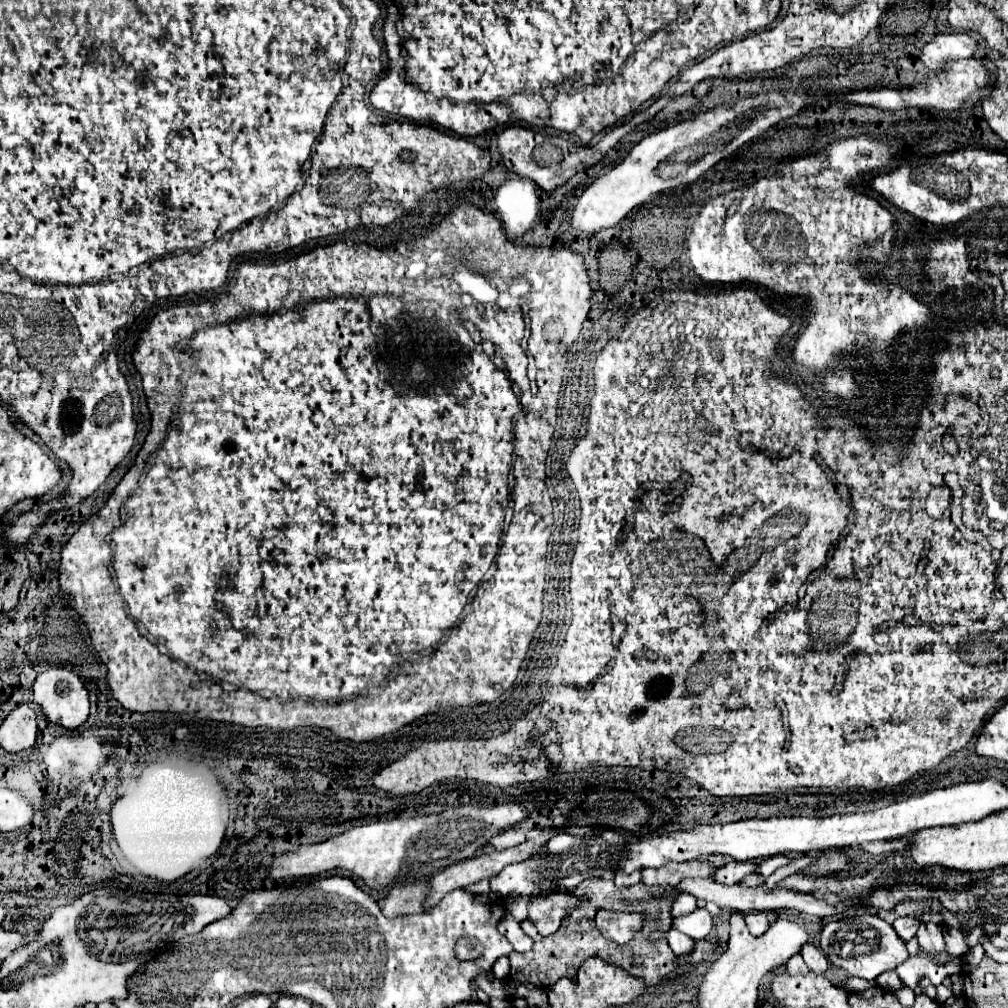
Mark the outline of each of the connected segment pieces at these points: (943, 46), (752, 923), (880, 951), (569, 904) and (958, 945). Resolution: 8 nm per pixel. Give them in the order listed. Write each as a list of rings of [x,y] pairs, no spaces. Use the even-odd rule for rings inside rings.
[[[940,34],[922,48],[920,60],[930,68],[938,70],[946,60],[972,58],[976,42],[968,34]]]
[[[752,912],[745,915],[744,919],[752,936],[762,936],[770,926],[765,912]]]
[[[862,914],[824,924],[820,930],[820,948],[832,966],[846,970],[850,976],[870,982],[878,974],[894,970],[898,964],[902,964],[908,958],[906,944],[900,942],[896,930],[876,914]]]
[[[552,892],[546,896],[530,898],[528,902],[528,918],[536,928],[540,936],[550,936],[560,928],[560,922],[580,904],[584,904],[586,898],[578,898],[570,892]]]
[[[944,928],[944,942],[946,942],[944,950],[948,950],[948,958],[962,958],[970,950],[970,946],[964,940],[964,934],[956,928]]]

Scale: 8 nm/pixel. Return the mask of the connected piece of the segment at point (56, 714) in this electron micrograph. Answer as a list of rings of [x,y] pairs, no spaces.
[[[46,670],[32,686],[34,702],[42,708],[46,720],[66,730],[76,730],[88,720],[88,690],[72,670]]]

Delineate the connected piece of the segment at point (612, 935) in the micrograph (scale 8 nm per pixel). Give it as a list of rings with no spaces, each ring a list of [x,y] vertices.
[[[600,910],[596,916],[596,926],[606,940],[616,944],[626,944],[640,930],[645,916],[640,913],[606,912]]]

